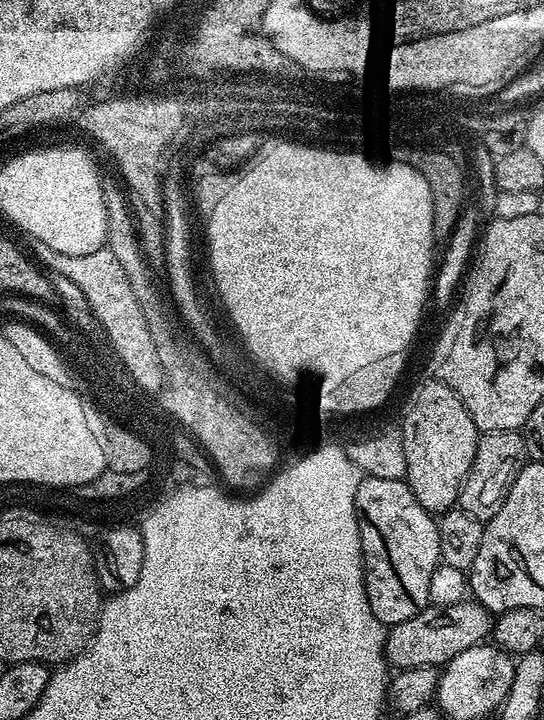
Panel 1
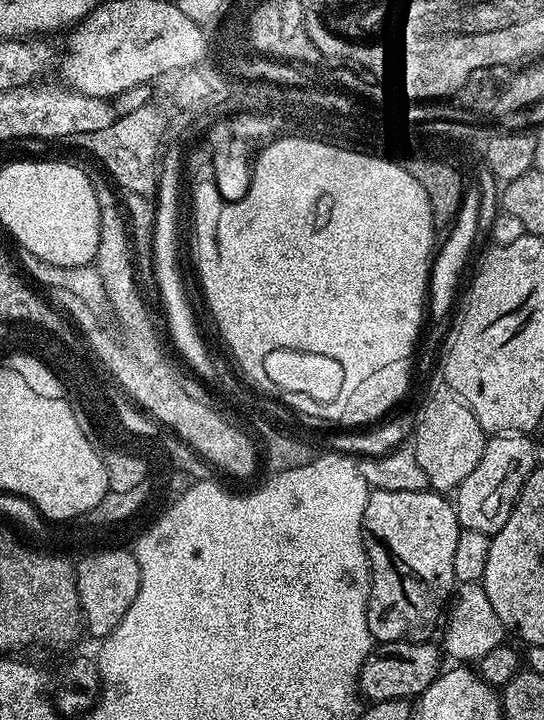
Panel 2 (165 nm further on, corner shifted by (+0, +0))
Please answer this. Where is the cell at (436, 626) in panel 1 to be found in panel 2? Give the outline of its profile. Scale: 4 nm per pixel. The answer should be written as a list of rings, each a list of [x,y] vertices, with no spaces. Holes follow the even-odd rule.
[[[409,640],[389,644],[377,643],[360,668],[359,695],[368,702],[412,700],[420,697],[442,671],[440,665],[442,652],[434,645],[432,642],[415,644]]]

